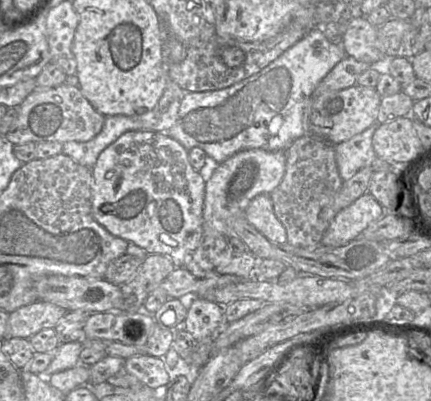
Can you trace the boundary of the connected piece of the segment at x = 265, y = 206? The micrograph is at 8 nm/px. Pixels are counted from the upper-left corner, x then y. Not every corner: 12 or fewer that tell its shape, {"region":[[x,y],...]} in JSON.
{"region":[[270,194],[254,197],[245,217],[270,241],[287,243]]}

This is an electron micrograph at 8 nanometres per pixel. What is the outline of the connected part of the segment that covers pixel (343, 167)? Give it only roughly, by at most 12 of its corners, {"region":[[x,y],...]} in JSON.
{"region":[[376,120],[360,134],[334,145],[343,181],[376,159]]}

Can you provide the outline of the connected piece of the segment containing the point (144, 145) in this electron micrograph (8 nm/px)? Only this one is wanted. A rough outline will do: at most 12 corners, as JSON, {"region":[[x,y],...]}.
{"region":[[127,131],[92,168],[92,214],[169,257],[203,240],[186,148]]}

